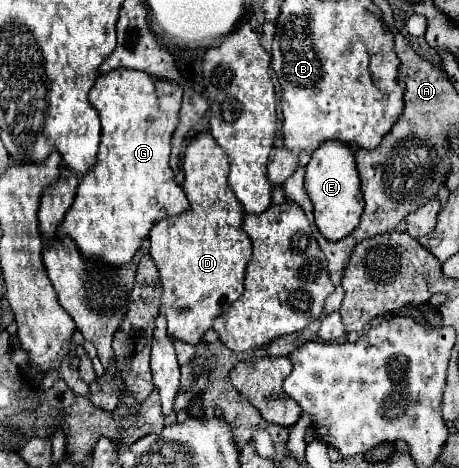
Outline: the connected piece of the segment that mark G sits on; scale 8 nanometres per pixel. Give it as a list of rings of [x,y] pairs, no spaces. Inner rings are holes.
[[[121,68],[97,76],[95,86],[89,92],[89,100],[101,116],[101,144],[97,162],[81,178],[75,202],[57,228],[57,236],[71,236],[83,256],[101,258],[105,262],[111,262],[111,266],[121,266],[133,258],[133,254],[141,246],[141,240],[149,236],[149,230],[155,222],[167,216],[181,214],[189,208],[183,188],[175,184],[173,170],[169,168],[171,134],[177,126],[181,96],[183,88],[179,84],[155,78],[139,70]]]

